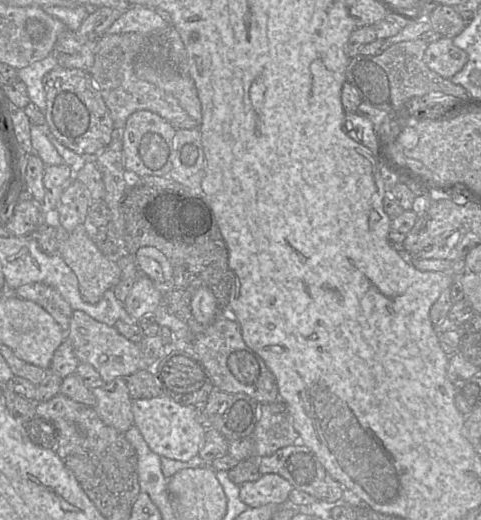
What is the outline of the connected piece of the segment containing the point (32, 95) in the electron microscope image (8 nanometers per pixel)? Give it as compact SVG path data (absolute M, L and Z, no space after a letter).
M51 53L46 58L17 70L18 79L24 82L27 87L27 94L30 101L35 104L44 115L47 106L43 78L57 66L59 66L58 61Z

